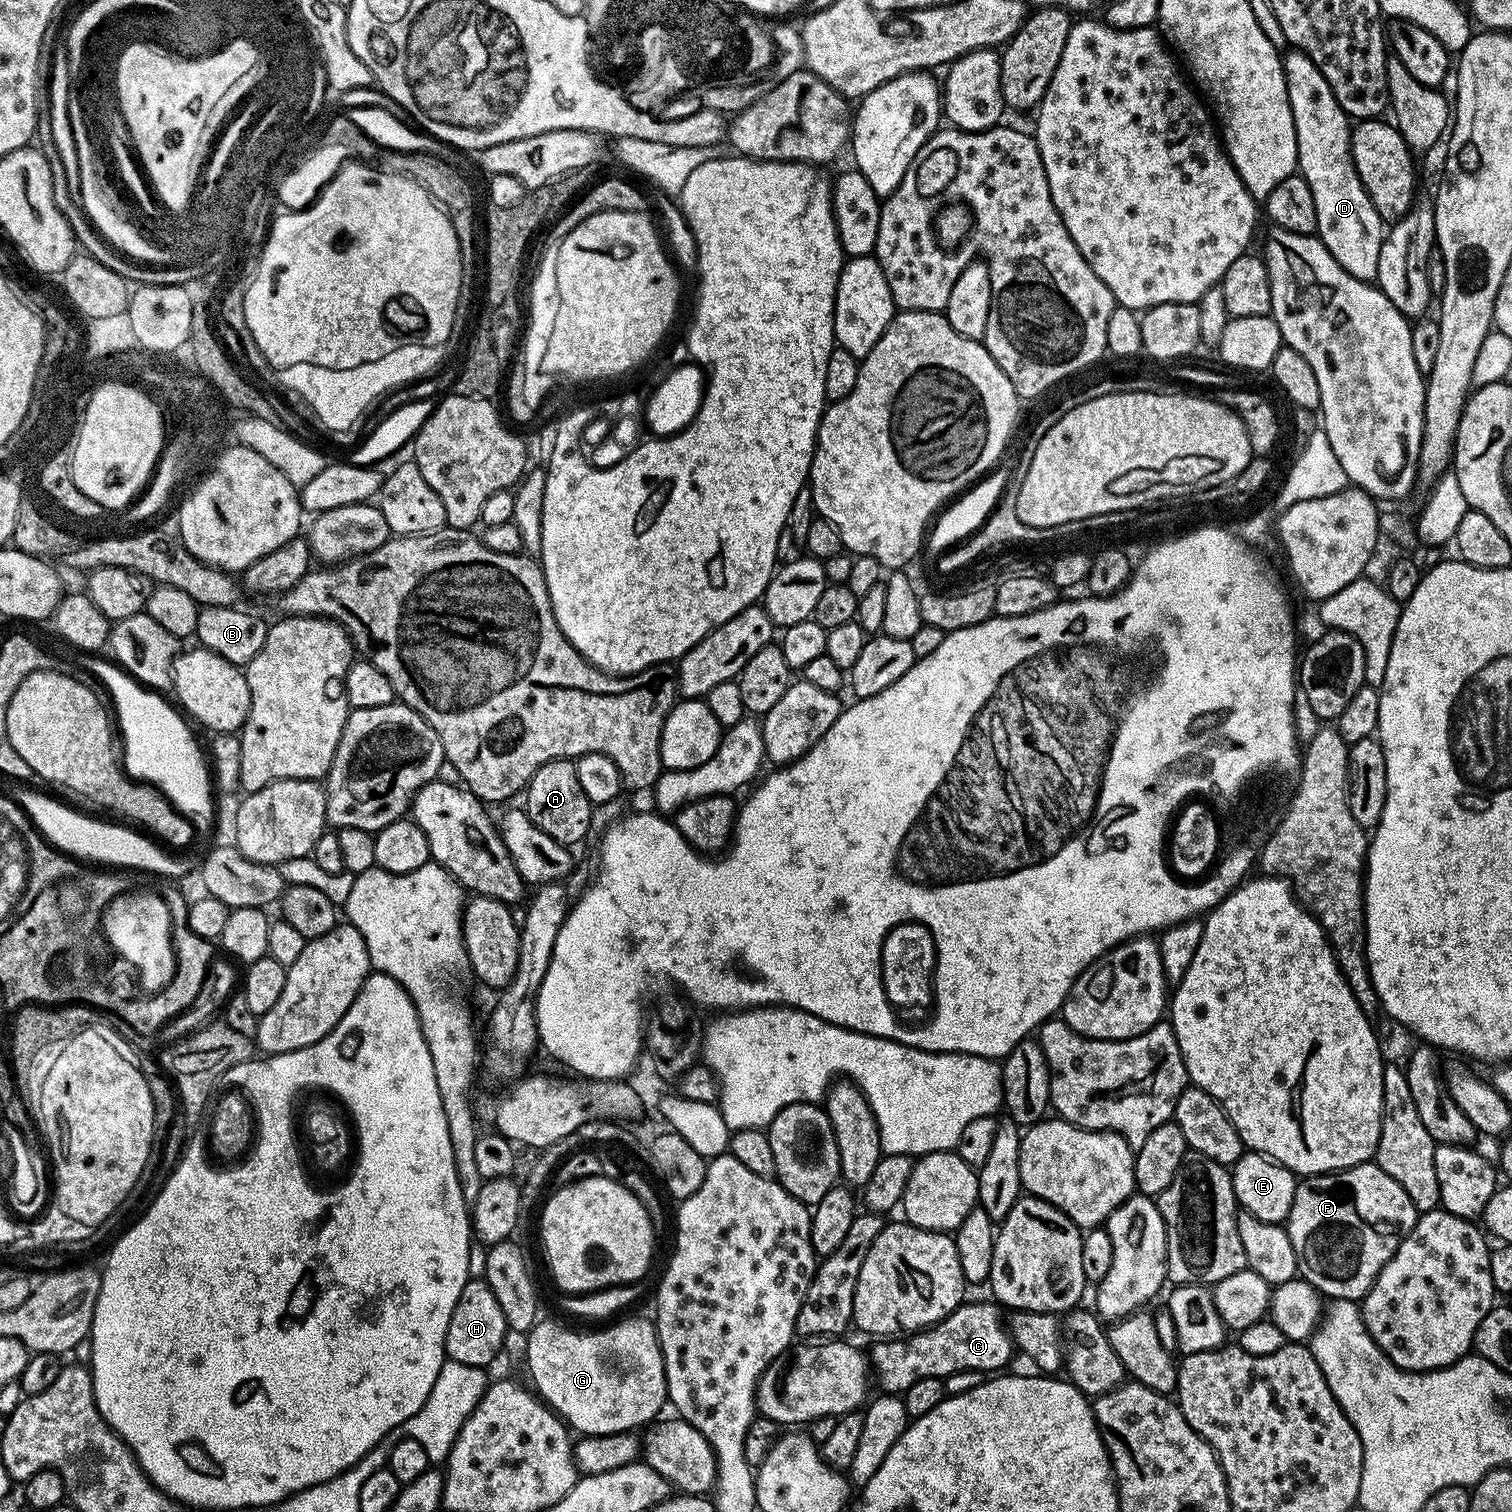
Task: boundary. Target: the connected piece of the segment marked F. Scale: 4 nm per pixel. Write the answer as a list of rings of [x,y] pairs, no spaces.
[[[1374,1162],[1301,1179],[1286,1221],[1299,1275],[1332,1300],[1363,1301],[1417,1218],[1414,1202]]]

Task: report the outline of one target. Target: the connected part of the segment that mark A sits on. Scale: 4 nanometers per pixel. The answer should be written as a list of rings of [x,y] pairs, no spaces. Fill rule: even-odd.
[[[551,760],[530,778],[526,789],[528,820],[563,846],[576,844],[592,828],[594,805],[586,798],[578,782],[575,760]]]

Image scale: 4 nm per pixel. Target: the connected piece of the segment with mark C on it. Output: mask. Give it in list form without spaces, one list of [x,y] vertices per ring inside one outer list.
[[[960,1303],[946,1318],[919,1332],[910,1332],[895,1338],[880,1338],[870,1351],[870,1368],[874,1380],[881,1384],[888,1394],[902,1394],[918,1378],[938,1378],[943,1380],[950,1374],[962,1370],[978,1370],[985,1374],[996,1374],[1011,1362],[1014,1345],[1005,1317],[995,1303]]]

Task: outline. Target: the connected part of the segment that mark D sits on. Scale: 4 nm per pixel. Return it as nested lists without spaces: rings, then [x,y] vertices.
[[[1295,50],[1283,53],[1286,94],[1296,131],[1296,163],[1299,175],[1310,186],[1316,207],[1315,235],[1334,254],[1338,266],[1354,278],[1375,281],[1378,254],[1384,245],[1386,222],[1378,214],[1370,194],[1364,189],[1352,161],[1350,117],[1331,92],[1322,70],[1306,54]]]

